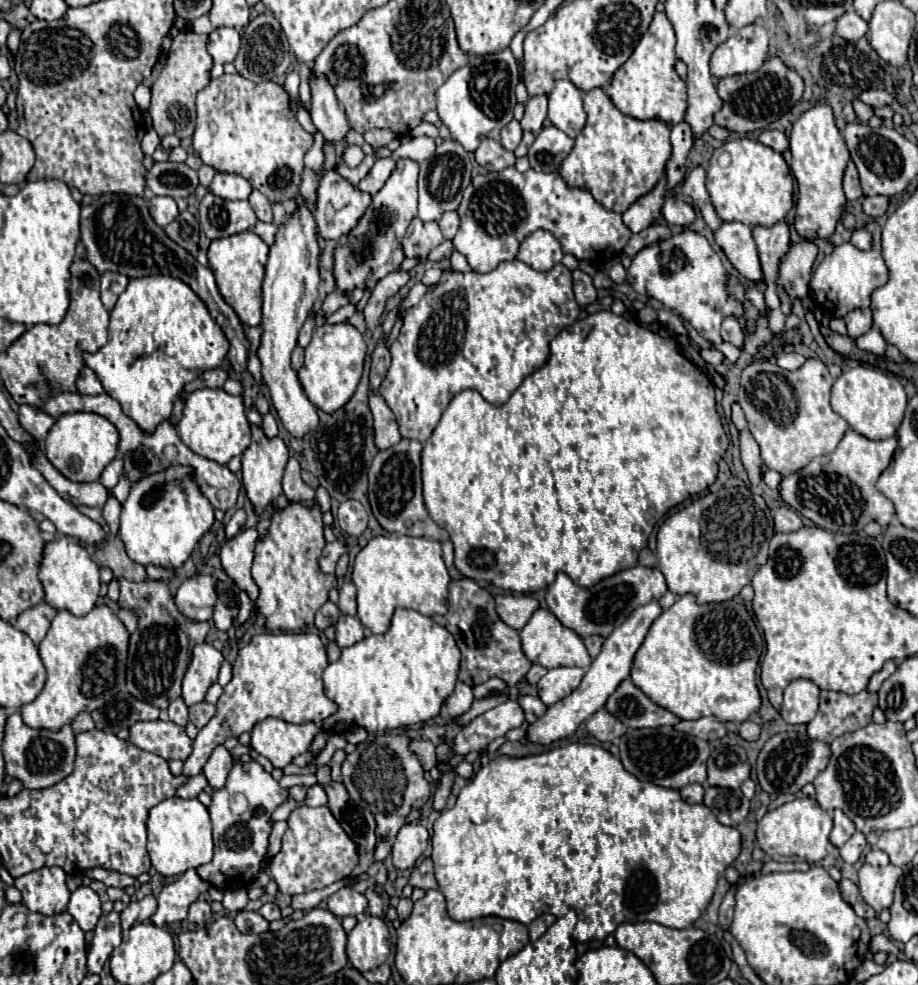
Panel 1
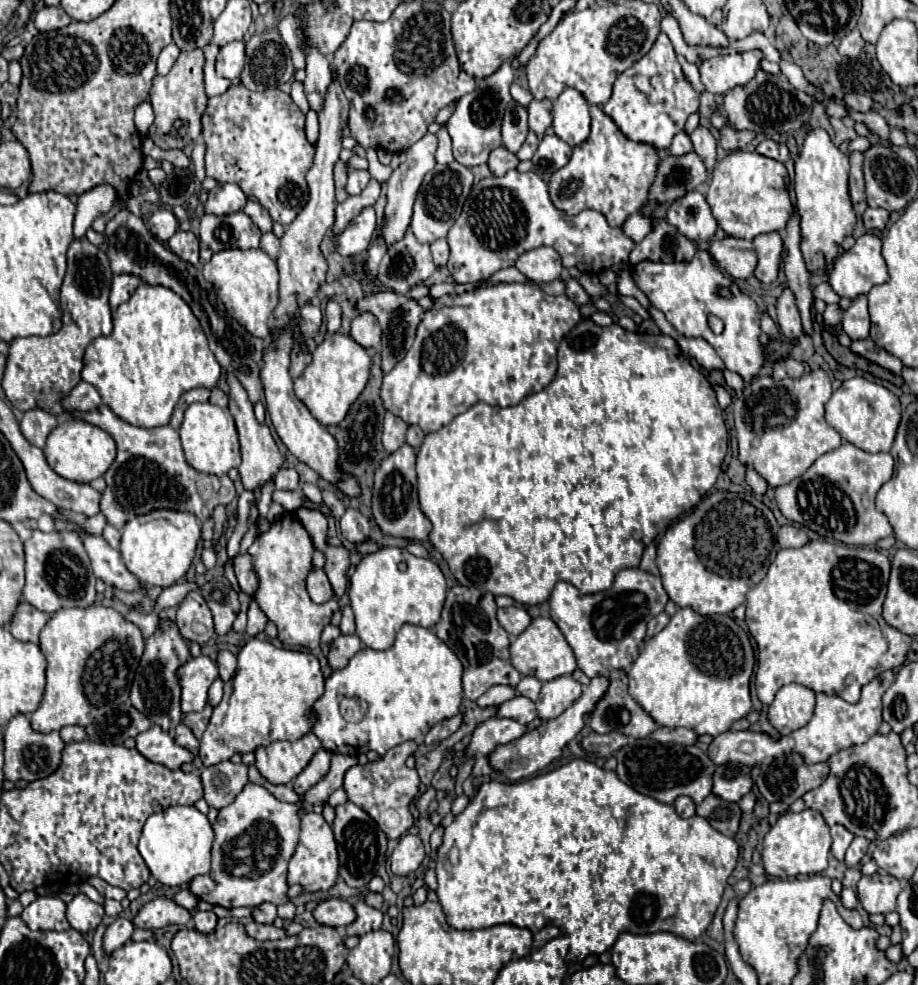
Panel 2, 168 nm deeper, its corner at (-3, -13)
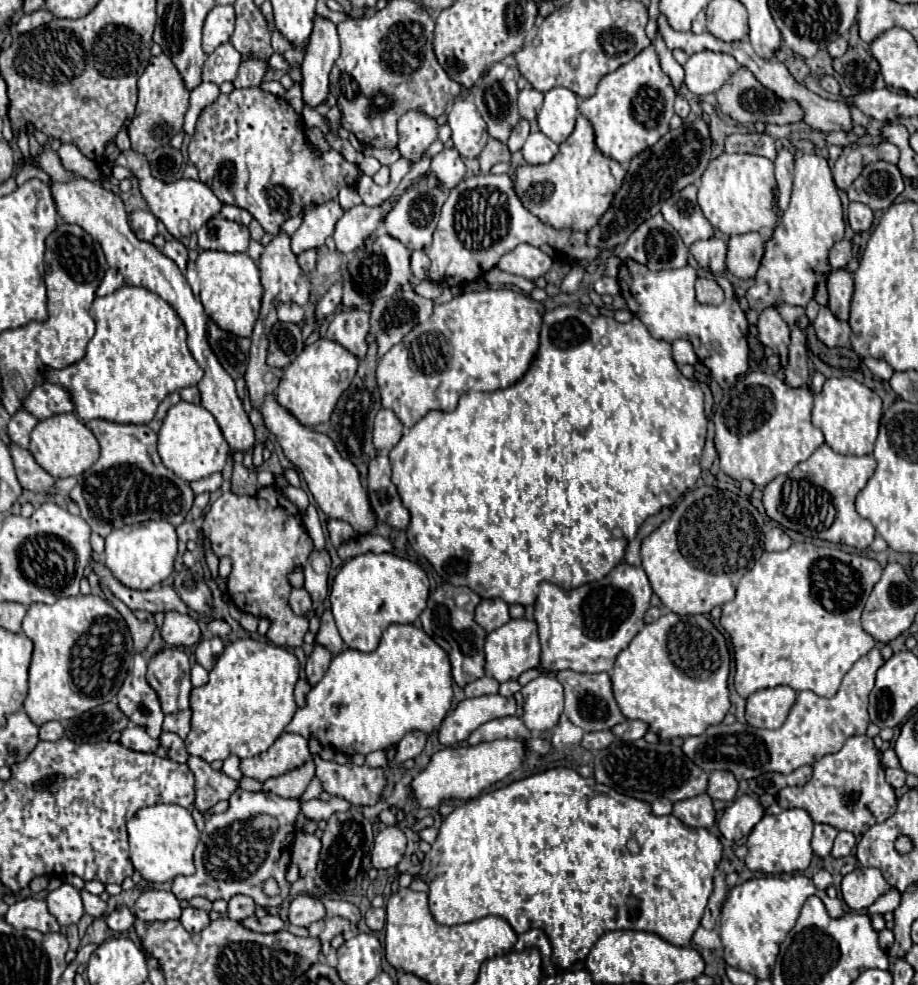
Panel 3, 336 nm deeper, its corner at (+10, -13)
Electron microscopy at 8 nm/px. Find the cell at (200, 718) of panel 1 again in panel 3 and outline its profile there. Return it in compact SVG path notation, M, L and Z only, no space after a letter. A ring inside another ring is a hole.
M181 710L175 714L167 714L165 722L163 722L163 732L175 732L179 738L185 738L189 732L189 710Z

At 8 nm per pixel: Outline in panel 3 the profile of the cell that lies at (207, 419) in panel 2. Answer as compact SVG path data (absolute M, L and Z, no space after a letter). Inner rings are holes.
M183 400L169 408L157 436L159 436L157 452L161 456L161 462L169 470L173 470L175 476L179 476L187 482L207 478L215 472L221 472L227 462L227 456L229 456L229 444L225 442L213 414L207 412L203 406L189 404Z

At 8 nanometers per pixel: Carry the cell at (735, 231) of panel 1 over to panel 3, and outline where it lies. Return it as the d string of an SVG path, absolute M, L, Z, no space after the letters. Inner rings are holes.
M709 238L709 240L695 242L689 246L689 252L703 270L709 270L713 274L719 274L725 270L725 254L727 254L725 240Z

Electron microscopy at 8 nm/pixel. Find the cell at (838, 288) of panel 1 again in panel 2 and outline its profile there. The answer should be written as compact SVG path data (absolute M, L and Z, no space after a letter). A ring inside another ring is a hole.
M864 234L848 252L836 258L828 272L828 284L840 298L856 300L874 286L888 282L888 270L880 248L882 240L878 236Z

